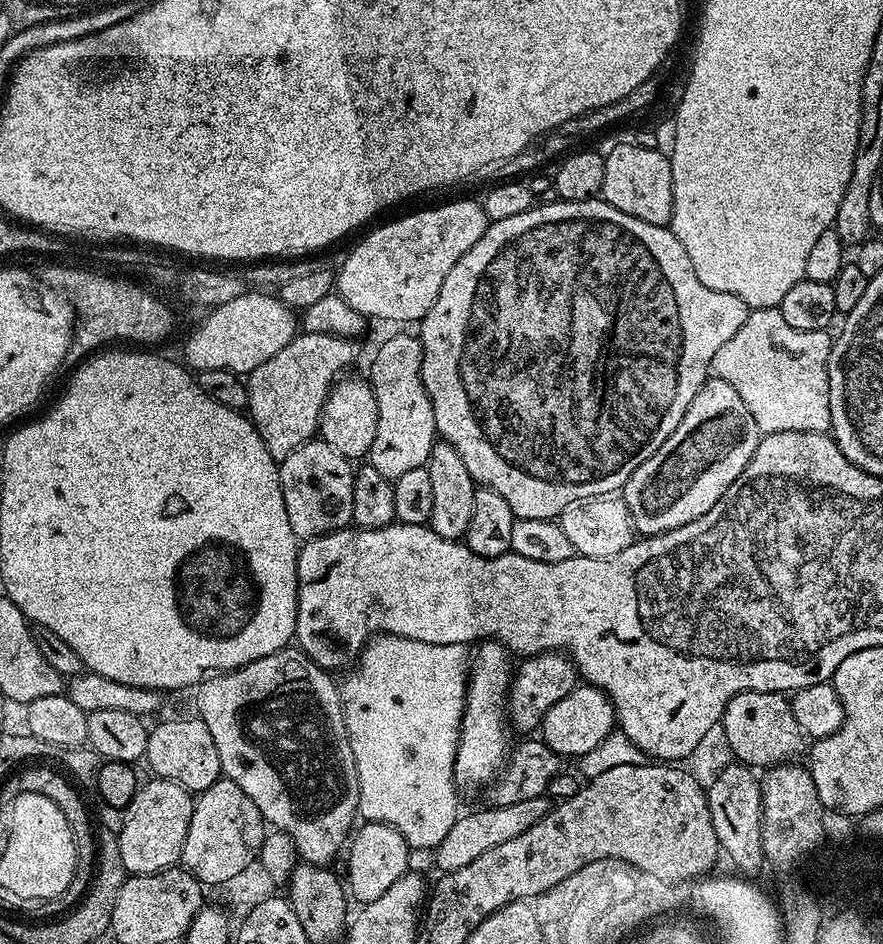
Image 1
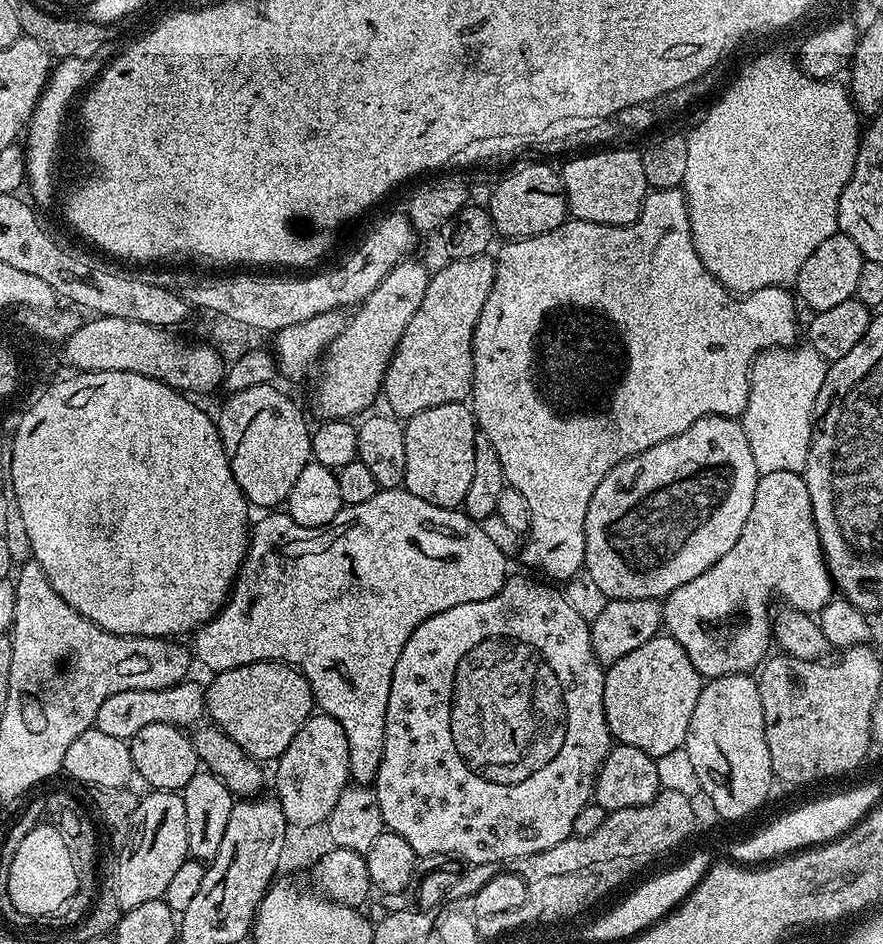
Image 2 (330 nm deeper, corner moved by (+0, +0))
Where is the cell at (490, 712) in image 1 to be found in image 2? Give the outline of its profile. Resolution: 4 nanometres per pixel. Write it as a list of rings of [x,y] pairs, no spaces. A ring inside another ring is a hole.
[[[512,574],[504,581],[502,590],[494,594],[494,598],[459,604],[450,610],[442,610],[442,614],[434,614],[434,618],[426,618],[426,622],[422,622],[416,627],[414,634],[410,634],[402,650],[402,658],[398,658],[398,666],[394,666],[390,682],[390,702],[386,706],[384,753],[374,781],[374,802],[382,814],[385,829],[398,834],[398,838],[406,838],[417,857],[461,856],[468,860],[464,862],[469,865],[497,866],[507,865],[504,864],[507,860],[525,860],[527,856],[550,850],[550,846],[558,846],[558,842],[573,835],[574,818],[593,799],[596,776],[614,743],[604,713],[605,669],[592,649],[589,621],[574,611],[574,606],[570,606],[567,595],[561,589],[559,592],[558,589],[551,588],[556,586],[548,584],[539,584],[536,580]]]

